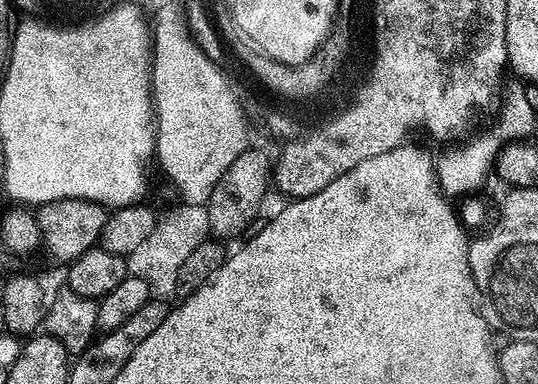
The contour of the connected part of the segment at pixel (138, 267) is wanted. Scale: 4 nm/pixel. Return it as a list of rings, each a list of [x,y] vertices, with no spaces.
[[[177,204],[166,214],[157,217],[154,230],[150,232],[145,241],[141,241],[135,250],[125,257],[128,275],[142,278],[146,281],[149,291],[158,298],[166,298],[170,293],[175,293],[178,269],[185,262],[187,255],[195,246],[207,239],[207,229],[198,224],[200,218],[206,214],[205,207],[199,204]]]

